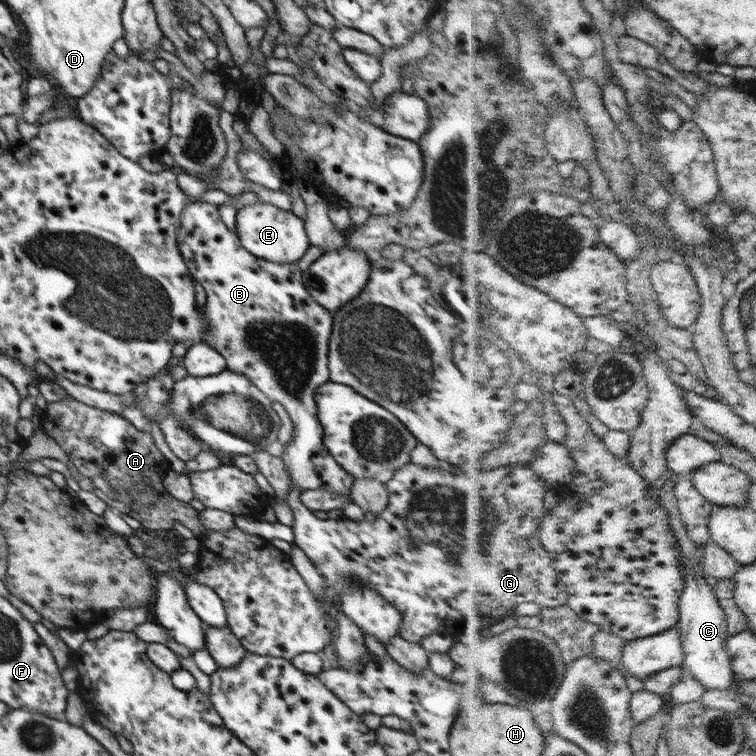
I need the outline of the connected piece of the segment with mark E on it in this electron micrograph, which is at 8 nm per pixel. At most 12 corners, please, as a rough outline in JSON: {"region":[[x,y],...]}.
{"region":[[257,201],[237,211],[241,245],[258,258],[297,262],[305,219]]}

